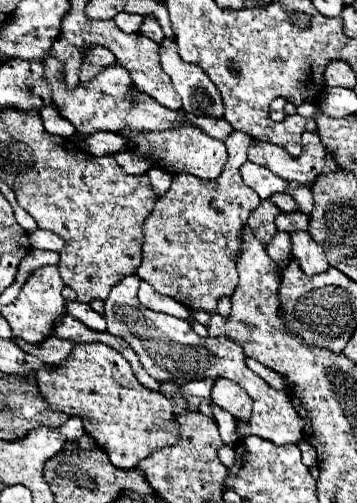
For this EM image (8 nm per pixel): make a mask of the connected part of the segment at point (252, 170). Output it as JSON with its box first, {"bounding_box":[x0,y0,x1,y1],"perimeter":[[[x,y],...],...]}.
{"bounding_box":[240,161,288,199],"perimeter":[[[246,161],[240,167],[240,175],[244,183],[258,193],[260,199],[268,199],[272,193],[278,193],[278,191],[288,191],[288,181],[276,177],[270,169],[260,167],[252,161]]]}

